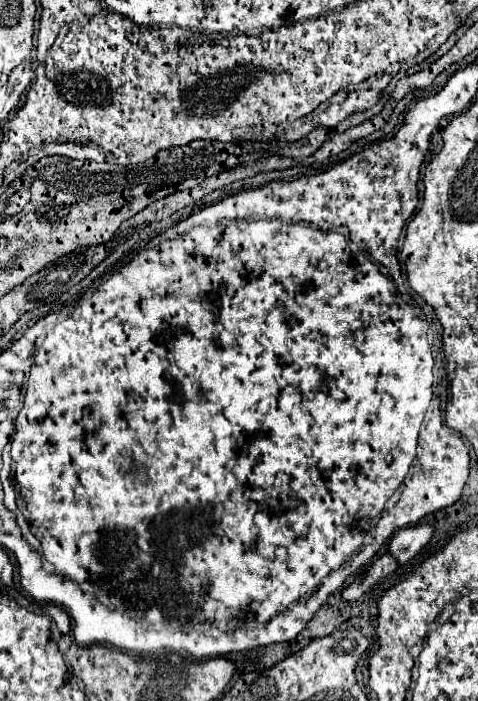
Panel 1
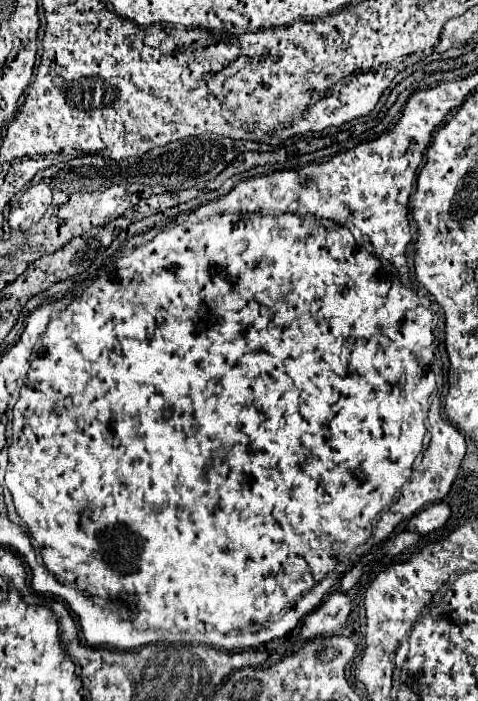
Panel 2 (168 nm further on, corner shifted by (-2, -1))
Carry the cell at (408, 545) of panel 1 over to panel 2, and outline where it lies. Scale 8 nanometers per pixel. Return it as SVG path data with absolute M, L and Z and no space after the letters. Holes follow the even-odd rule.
M438 502L438 504L432 504L424 510L420 510L416 516L412 516L408 520L408 530L416 530L420 534L428 534L436 528L440 528L446 520L450 518L450 506L446 502Z

